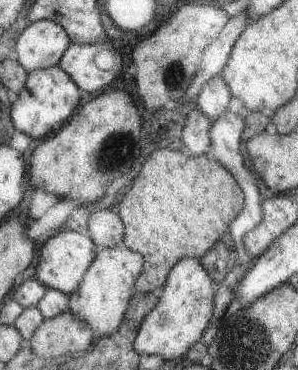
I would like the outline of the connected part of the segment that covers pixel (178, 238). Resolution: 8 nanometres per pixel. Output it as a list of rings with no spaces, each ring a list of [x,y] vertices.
[[[155,149],[153,153],[149,153],[137,177],[131,181],[129,189],[119,199],[115,211],[124,229],[120,242],[125,249],[136,251],[143,258],[141,273],[134,283],[135,293],[145,295],[152,289],[161,288],[169,270],[179,258],[199,259],[207,253],[219,237],[227,232],[230,221],[237,217],[242,205],[239,185],[220,163],[210,160],[205,155],[185,157],[180,151],[171,149]]]

